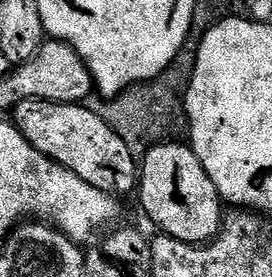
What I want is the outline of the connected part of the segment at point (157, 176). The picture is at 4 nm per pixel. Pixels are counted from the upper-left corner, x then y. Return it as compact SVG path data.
M166 142L157 144L146 152L139 164L139 197L141 208L149 215L149 220L157 224L158 233L175 238L179 242L188 244L207 244L214 240L221 231L223 219L223 201L221 195L215 190L215 182L207 178L207 170L199 162L192 147L188 143Z

